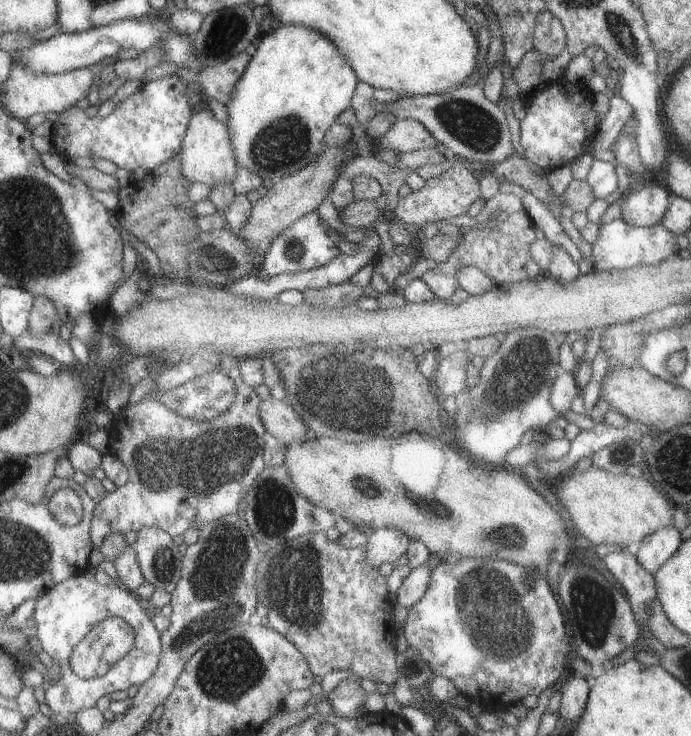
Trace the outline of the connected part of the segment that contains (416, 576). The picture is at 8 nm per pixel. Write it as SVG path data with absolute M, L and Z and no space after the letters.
M430 561L410 571L396 592L397 605L408 610L424 596L433 564L434 561Z

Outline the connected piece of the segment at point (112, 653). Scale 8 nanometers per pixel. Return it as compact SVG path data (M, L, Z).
M110 617L98 623L74 647L70 657L70 666L76 676L83 679L101 677L116 663L120 656L128 654L135 639L135 632L125 620L120 617Z

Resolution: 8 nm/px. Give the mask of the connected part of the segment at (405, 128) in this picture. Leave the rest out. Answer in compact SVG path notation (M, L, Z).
M396 119L396 122L376 141L378 150L391 149L396 153L436 147L437 143L426 127L414 119Z

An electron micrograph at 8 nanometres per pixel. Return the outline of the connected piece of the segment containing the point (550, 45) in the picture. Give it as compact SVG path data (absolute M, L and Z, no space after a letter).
M548 10L539 13L532 36L533 48L548 56L560 55L566 44L561 22Z

